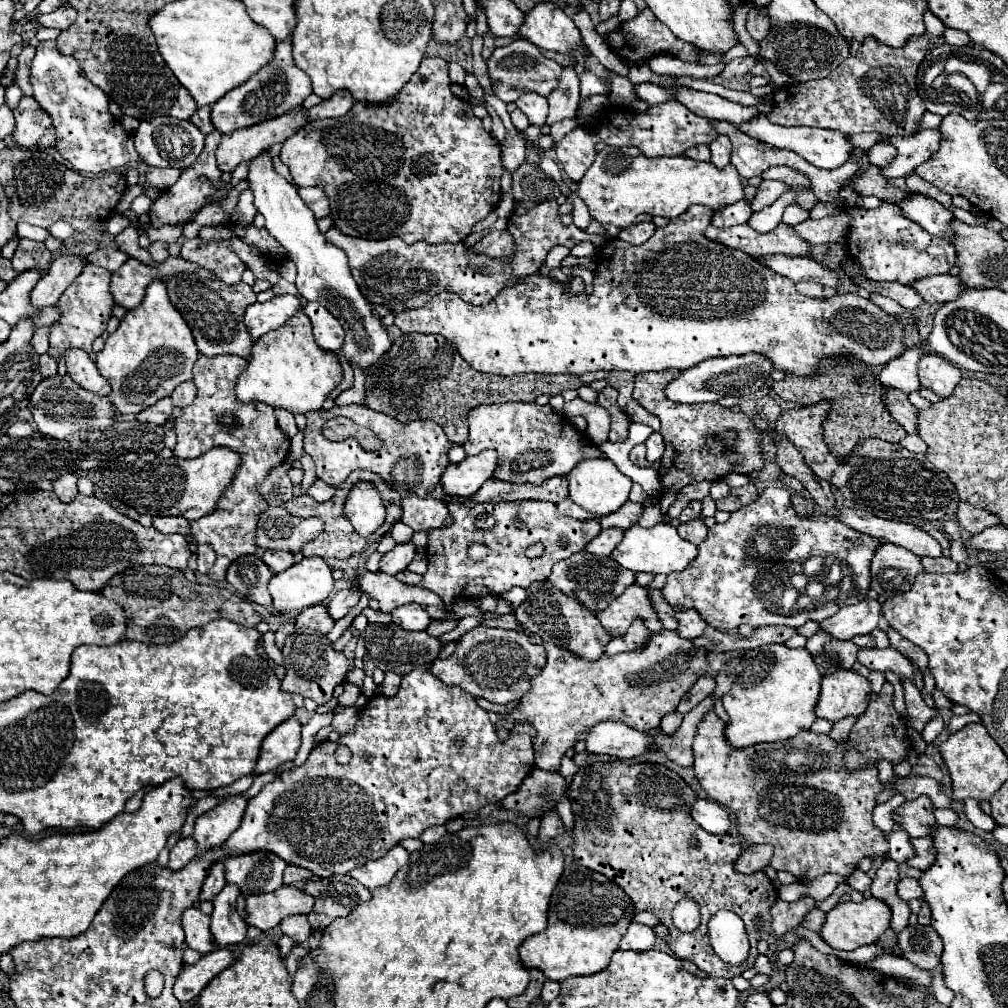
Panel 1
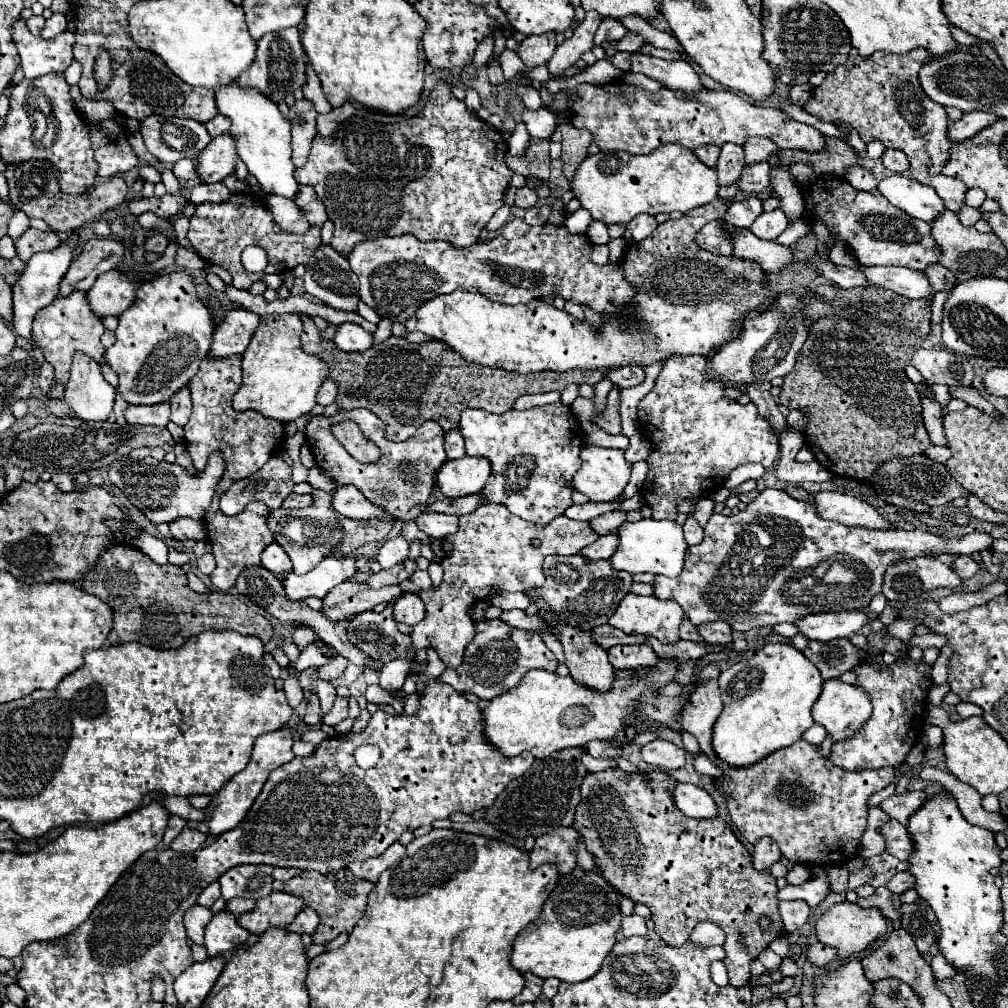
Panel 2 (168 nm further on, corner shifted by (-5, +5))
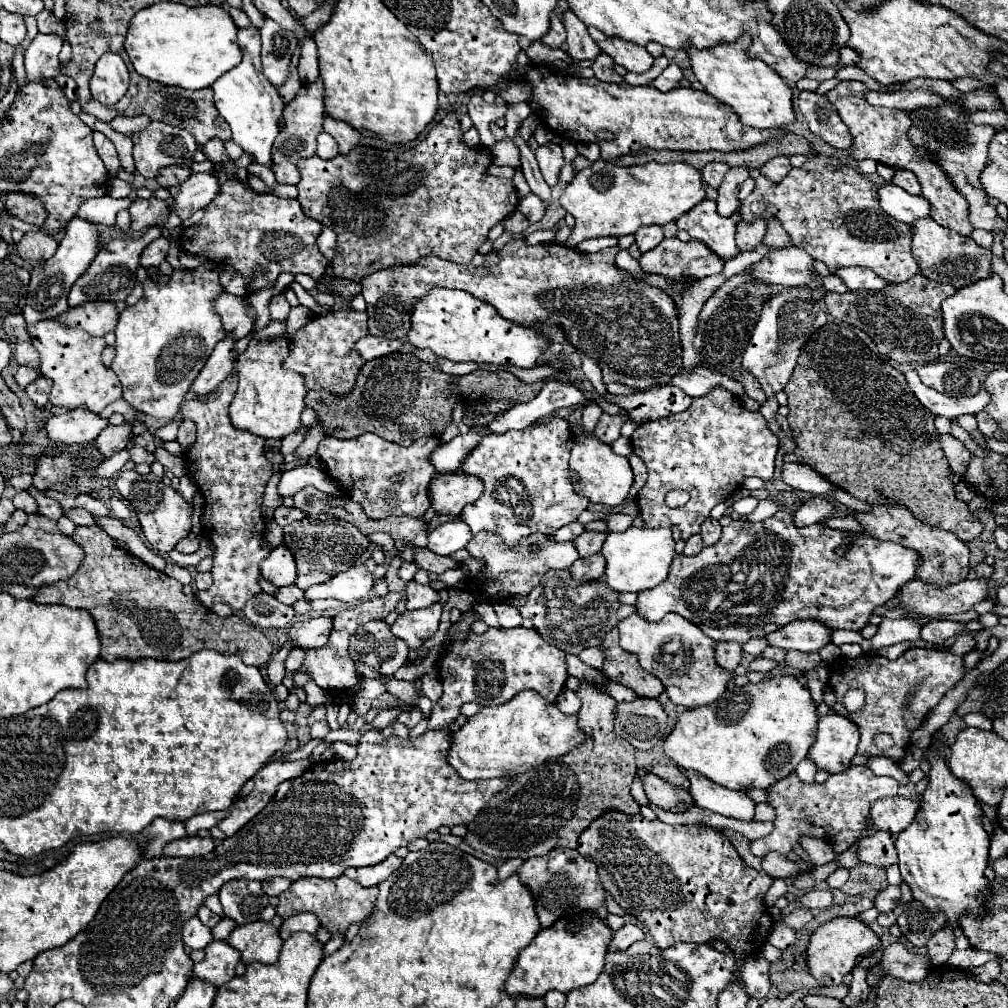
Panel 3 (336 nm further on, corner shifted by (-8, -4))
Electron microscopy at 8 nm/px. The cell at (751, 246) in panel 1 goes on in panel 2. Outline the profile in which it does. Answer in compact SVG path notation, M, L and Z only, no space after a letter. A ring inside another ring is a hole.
M713 220L711 224L705 224L705 226L697 232L695 242L699 244L699 248L709 250L711 254L719 254L719 256L731 256L731 254L733 254L729 236L723 232L719 220Z

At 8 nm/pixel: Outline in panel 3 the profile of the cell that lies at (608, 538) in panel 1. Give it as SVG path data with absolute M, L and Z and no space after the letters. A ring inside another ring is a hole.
M600 553L590 555L590 557L586 557L586 559L578 559L578 561L574 561L574 565L570 567L572 577L574 577L578 583L602 579L602 577L604 577L604 569L606 569L606 559L604 559Z

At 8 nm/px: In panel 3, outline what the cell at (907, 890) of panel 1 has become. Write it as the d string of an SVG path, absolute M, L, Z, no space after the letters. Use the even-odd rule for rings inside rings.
M888 885L886 889L882 889L878 893L878 897L874 899L874 907L880 911L880 913L888 913L892 911L898 903L900 903L900 897L902 897L902 891L898 885Z

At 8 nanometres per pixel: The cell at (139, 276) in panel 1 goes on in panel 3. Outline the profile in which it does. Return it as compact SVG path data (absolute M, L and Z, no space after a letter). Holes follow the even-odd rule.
M86 301L86 303L72 307L66 313L58 315L58 319L68 327L72 327L72 325L82 327L90 335L104 337L108 331L116 329L118 309L116 309L116 303Z

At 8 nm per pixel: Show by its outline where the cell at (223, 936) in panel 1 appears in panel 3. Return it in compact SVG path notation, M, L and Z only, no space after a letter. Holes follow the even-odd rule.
M212 941L204 951L206 959L194 965L192 977L210 981L216 987L228 983L234 977L234 967L240 961L240 953L234 951L228 941Z

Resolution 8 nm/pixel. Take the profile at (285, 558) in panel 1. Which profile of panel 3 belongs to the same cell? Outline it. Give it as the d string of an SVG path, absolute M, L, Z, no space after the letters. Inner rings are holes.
M278 545L266 557L266 561L262 561L260 571L262 571L262 577L274 583L276 587L292 585L296 581L296 563L292 553L284 545Z

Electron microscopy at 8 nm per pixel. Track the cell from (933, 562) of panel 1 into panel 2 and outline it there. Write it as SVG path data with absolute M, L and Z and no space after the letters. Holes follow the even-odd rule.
M959 556L955 560L955 566L953 570L957 572L957 576L963 576L963 578L971 578L979 572L979 564L971 558L971 556Z

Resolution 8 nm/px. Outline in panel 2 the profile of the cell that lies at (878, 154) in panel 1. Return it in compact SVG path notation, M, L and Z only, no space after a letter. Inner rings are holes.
M885 150L883 156L881 156L881 160L883 160L885 168L889 168L891 172L901 174L901 172L909 170L909 160L907 160L907 156L905 156L903 152L899 152L899 150Z

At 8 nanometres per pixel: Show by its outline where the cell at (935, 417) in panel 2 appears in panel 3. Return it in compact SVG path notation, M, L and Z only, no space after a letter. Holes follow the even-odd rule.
M938 435L938 441L942 445L942 451L946 455L946 459L950 461L950 469L962 477L966 471L966 465L970 461L970 451L964 447L964 443L960 443L956 437L952 435Z

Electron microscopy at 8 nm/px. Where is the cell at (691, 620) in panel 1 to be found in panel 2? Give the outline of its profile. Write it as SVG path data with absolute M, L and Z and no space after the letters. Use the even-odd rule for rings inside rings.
M715 622L715 624L705 624L697 628L699 634L705 638L705 642L709 644L731 644L731 626L723 624L723 622Z

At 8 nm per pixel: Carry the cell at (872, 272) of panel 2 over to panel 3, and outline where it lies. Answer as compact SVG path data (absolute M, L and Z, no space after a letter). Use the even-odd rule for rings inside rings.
M844 267L844 269L838 269L836 275L838 275L838 277L848 285L848 289L852 289L852 291L858 291L858 289L874 289L874 291L878 291L878 289L884 289L886 285L890 285L890 283L882 281L882 277L878 277L874 271L870 271L870 269L866 269L866 267Z

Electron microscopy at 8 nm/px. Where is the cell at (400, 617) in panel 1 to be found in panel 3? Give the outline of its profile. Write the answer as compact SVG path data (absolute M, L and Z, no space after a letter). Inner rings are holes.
M448 589L440 591L440 601L426 609L414 609L414 611L404 611L398 615L398 619L392 625L392 633L408 643L408 647L420 647L426 639L430 639L440 625L440 615L442 609L448 601Z

